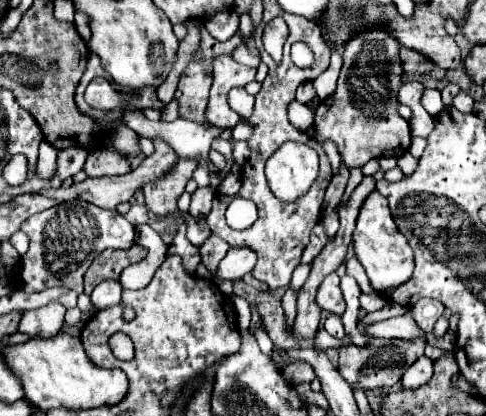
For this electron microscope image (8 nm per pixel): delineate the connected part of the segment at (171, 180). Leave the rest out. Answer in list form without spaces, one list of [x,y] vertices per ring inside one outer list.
[[[179,158],[177,166],[173,166],[165,176],[161,176],[155,182],[145,184],[143,196],[145,196],[147,208],[151,212],[155,212],[157,216],[177,210],[175,202],[183,194],[185,184],[191,180],[195,168],[197,168],[197,160]]]

